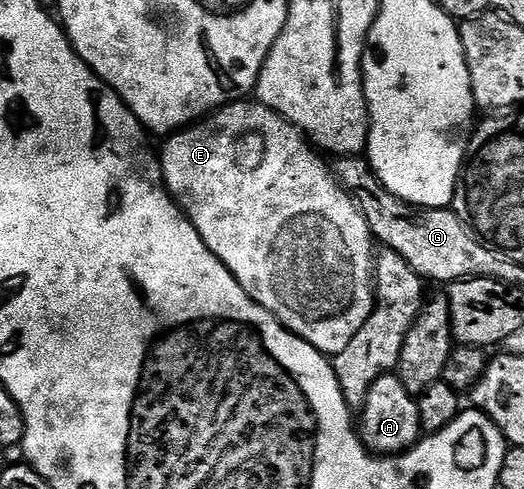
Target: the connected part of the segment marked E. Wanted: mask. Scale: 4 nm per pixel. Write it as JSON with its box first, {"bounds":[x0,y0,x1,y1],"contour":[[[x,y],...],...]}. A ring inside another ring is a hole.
{"bounds":[161,99,377,355],"contour":[[[244,99],[222,106],[214,115],[170,134],[164,141],[167,142],[163,145],[163,153],[161,149],[163,182],[166,183],[174,201],[193,223],[193,227],[197,227],[209,251],[213,251],[213,255],[217,255],[217,259],[225,263],[225,267],[237,279],[237,283],[241,283],[244,291],[257,304],[265,307],[265,311],[272,313],[290,333],[296,333],[298,337],[305,339],[324,355],[334,355],[345,351],[353,335],[361,331],[361,327],[369,319],[369,315],[375,310],[377,304],[375,300],[377,245],[372,238],[369,223],[360,211],[355,198],[340,185],[329,165],[318,157],[320,154],[313,148],[310,140],[280,113],[274,113],[269,107],[260,105],[258,100]]]}

